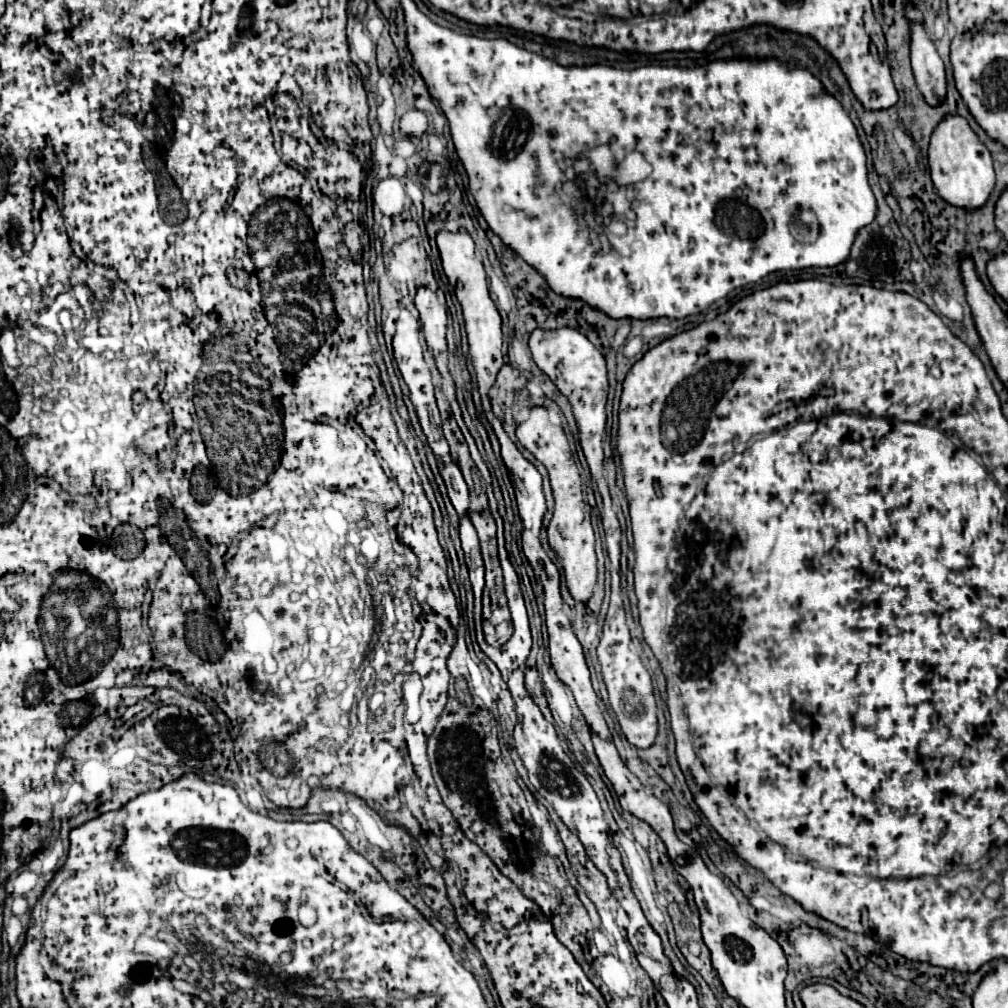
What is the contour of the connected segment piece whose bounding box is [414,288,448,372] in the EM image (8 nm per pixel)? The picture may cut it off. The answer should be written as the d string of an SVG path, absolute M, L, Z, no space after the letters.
M418 288L416 308L420 312L422 330L426 336L428 348L434 352L438 372L448 372L448 348L446 348L446 308L438 302L436 294L430 288Z

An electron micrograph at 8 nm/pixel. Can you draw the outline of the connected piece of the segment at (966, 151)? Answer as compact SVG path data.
M946 116L930 138L928 164L936 192L948 204L966 210L982 208L994 190L994 168L988 148L976 138L962 116Z

